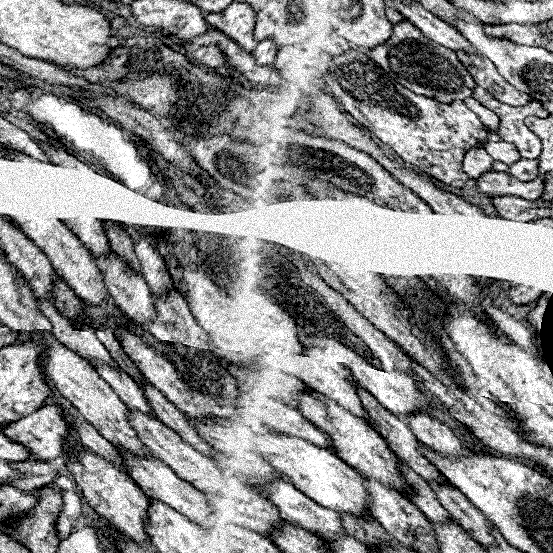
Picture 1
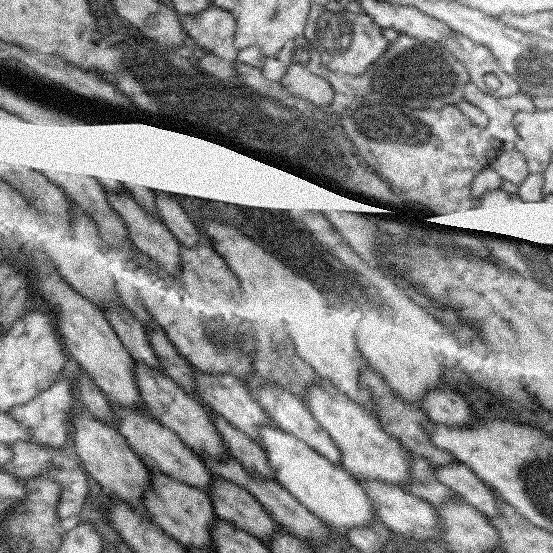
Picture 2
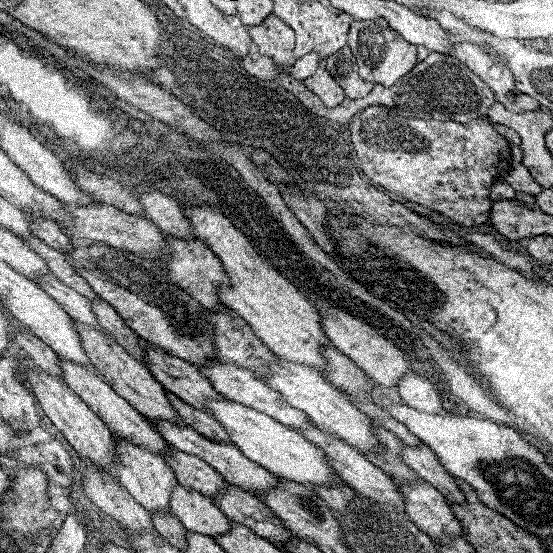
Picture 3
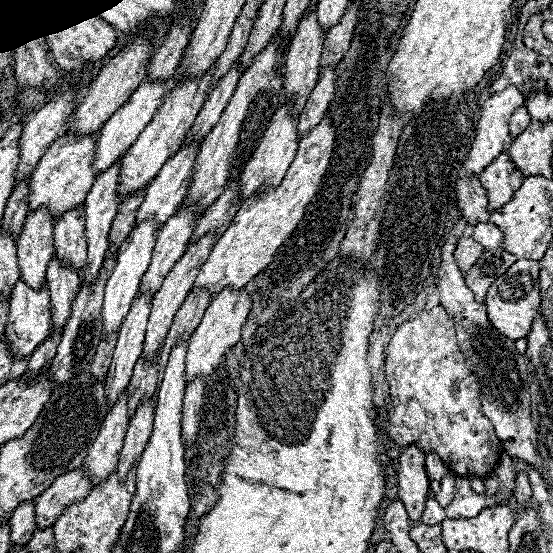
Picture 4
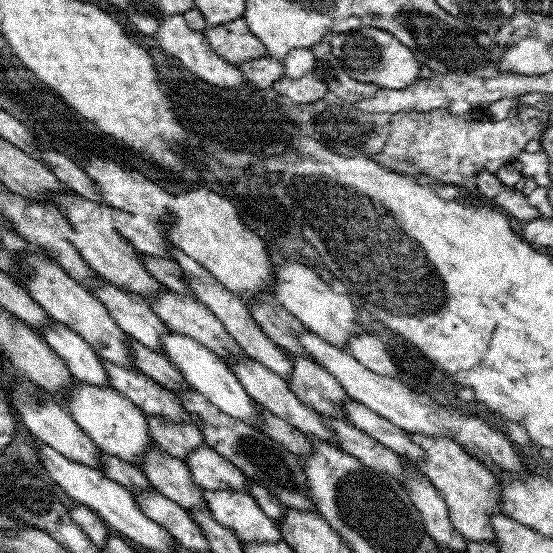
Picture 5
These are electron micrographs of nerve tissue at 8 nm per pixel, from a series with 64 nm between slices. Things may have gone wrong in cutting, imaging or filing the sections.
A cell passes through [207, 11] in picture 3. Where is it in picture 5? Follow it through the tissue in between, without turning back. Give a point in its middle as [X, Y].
[192, 47]

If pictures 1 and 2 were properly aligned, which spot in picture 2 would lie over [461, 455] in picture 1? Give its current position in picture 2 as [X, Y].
[484, 432]

